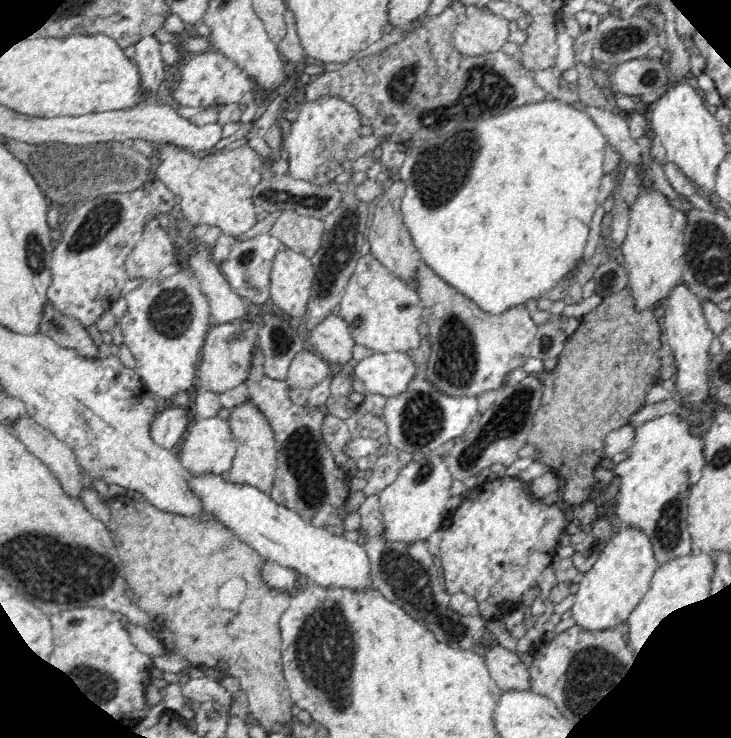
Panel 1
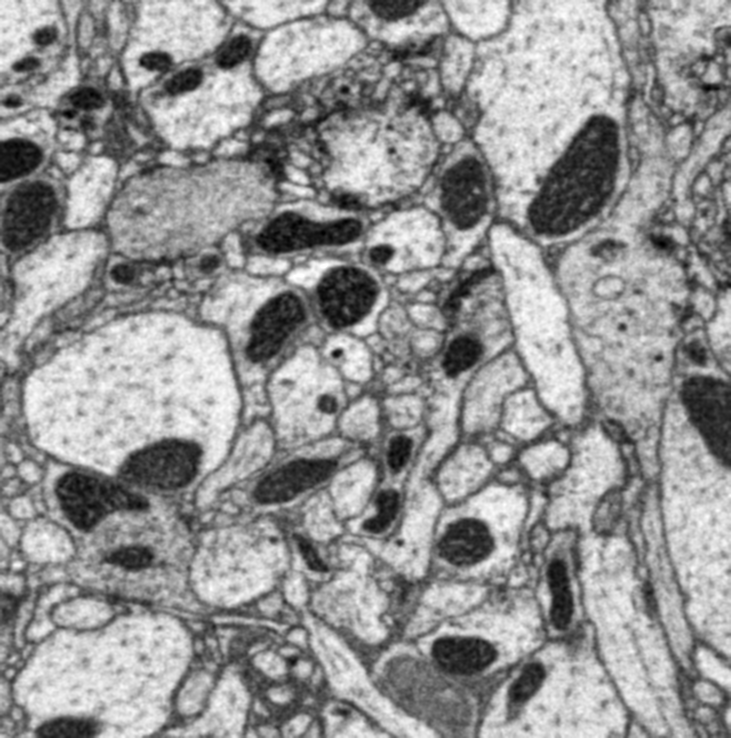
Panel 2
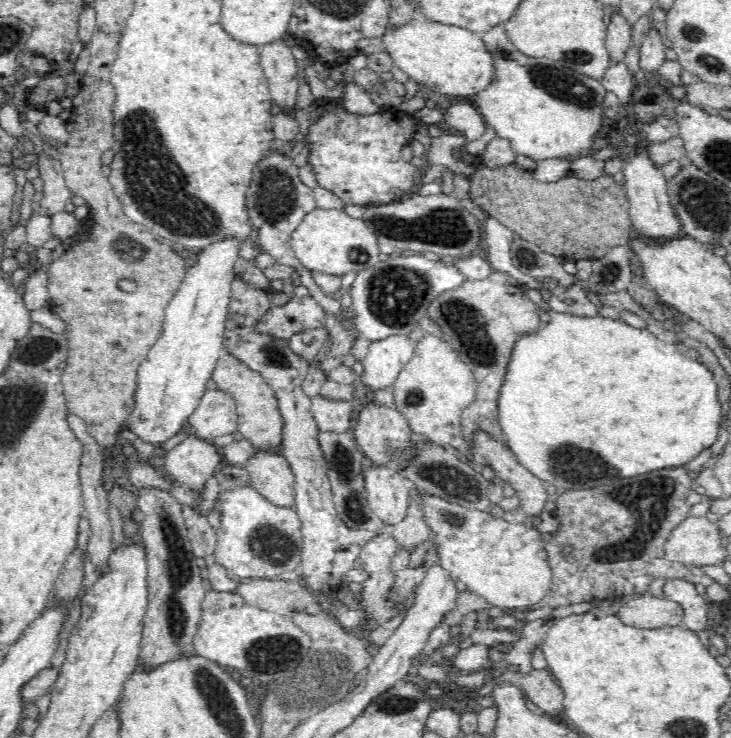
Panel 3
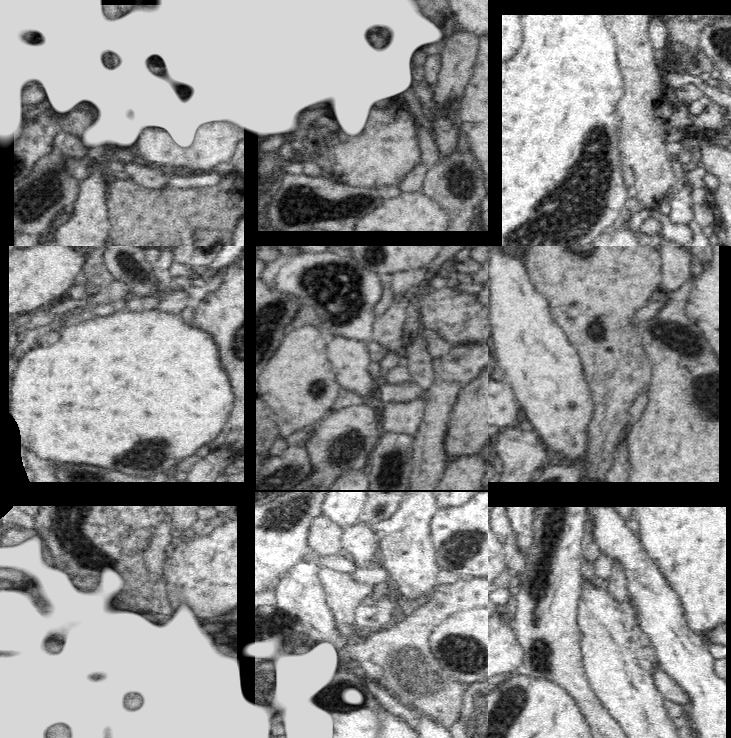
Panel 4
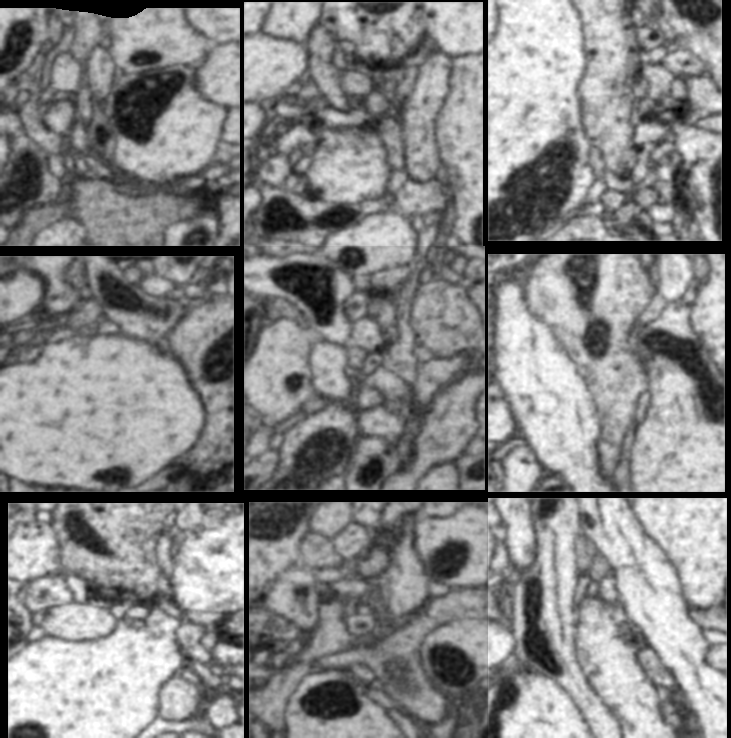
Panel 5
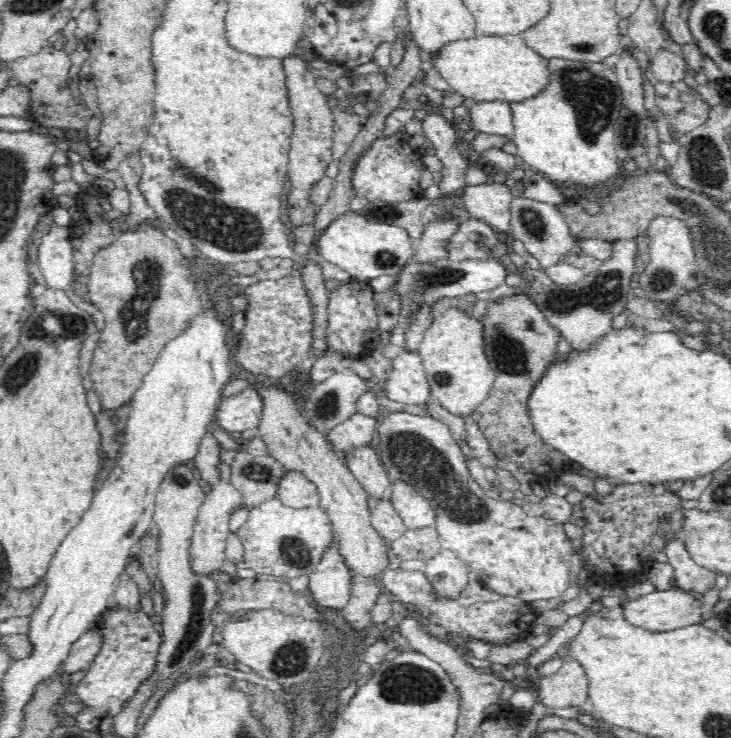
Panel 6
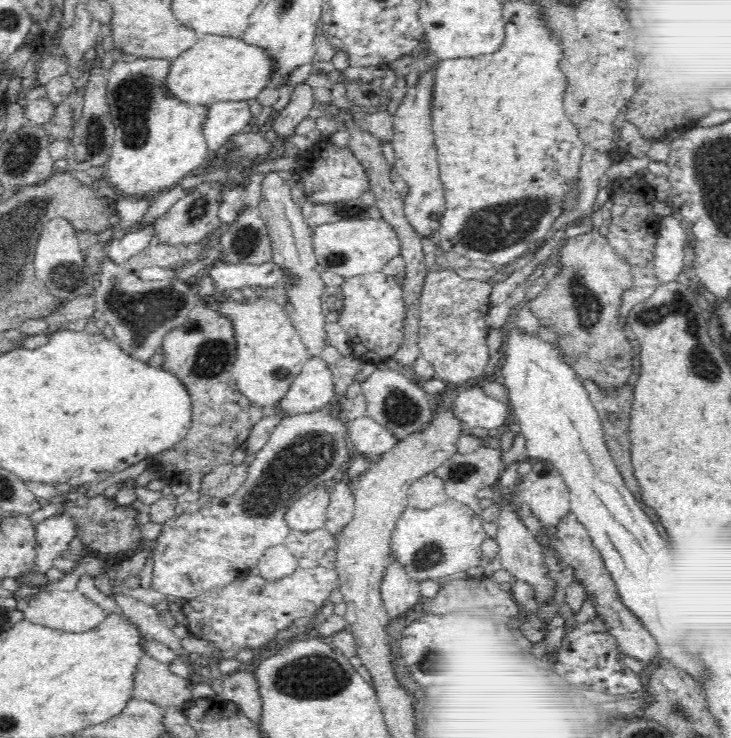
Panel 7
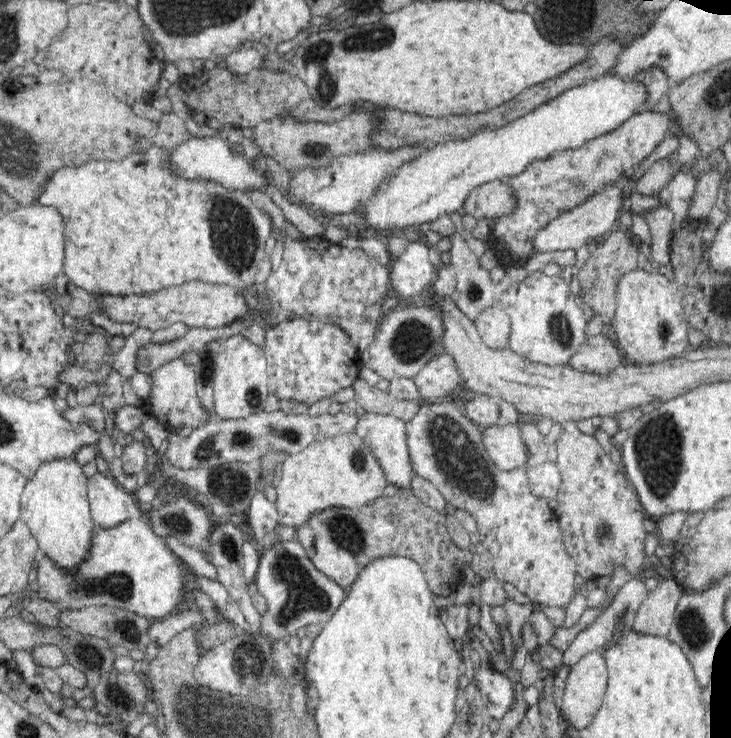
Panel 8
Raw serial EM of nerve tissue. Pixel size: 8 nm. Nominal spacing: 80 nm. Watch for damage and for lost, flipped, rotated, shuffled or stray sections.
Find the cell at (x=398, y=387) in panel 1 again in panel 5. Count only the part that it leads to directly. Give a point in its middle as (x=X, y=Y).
(x=328, y=380)

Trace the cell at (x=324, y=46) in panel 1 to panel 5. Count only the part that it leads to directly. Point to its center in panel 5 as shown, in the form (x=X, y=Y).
(x=60, y=697)

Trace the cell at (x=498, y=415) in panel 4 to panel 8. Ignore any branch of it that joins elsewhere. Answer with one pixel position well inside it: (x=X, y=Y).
(x=411, y=276)

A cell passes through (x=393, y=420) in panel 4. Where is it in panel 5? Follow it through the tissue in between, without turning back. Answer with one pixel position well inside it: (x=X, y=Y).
(x=373, y=423)

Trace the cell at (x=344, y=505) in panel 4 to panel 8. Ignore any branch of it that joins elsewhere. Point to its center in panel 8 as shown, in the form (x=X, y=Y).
(x=503, y=444)

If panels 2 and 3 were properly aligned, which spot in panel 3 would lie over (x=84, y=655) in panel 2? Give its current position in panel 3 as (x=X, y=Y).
(x=646, y=655)

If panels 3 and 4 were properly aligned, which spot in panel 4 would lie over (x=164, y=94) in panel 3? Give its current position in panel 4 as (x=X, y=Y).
(x=580, y=108)

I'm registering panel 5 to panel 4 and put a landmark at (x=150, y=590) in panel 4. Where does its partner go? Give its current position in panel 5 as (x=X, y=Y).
(x=164, y=587)

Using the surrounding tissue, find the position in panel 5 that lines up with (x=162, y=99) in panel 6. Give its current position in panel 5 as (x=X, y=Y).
(x=559, y=94)

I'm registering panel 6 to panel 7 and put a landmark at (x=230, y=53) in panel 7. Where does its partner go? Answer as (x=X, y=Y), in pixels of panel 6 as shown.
(x=500, y=53)

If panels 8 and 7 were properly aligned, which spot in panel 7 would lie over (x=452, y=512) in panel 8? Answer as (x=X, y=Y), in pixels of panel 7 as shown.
(x=229, y=466)

